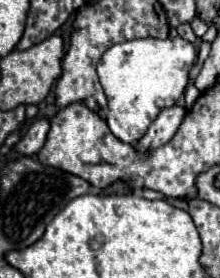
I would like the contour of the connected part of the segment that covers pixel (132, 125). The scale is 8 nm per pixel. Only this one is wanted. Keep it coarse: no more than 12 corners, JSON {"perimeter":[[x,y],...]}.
{"perimeter":[[179,35],[109,47],[107,125],[137,143],[181,99],[195,45]]}

